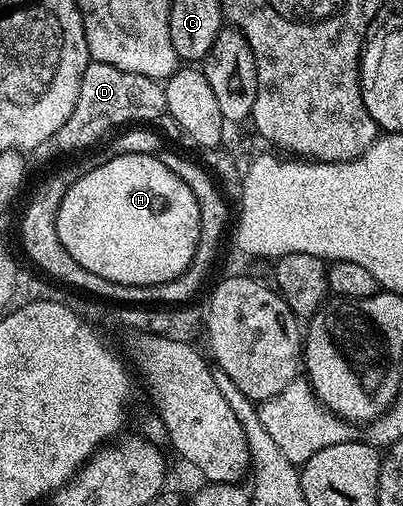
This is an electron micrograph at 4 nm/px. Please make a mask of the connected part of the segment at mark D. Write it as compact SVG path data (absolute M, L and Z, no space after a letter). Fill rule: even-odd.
M89 61L82 76L74 112L70 112L66 124L58 128L54 146L60 150L84 152L95 147L99 143L96 141L107 130L115 131L117 128L128 128L133 124L156 124L152 122L165 121L167 112L164 87L157 79L138 76L134 72L122 72L122 68L114 68L110 64Z

